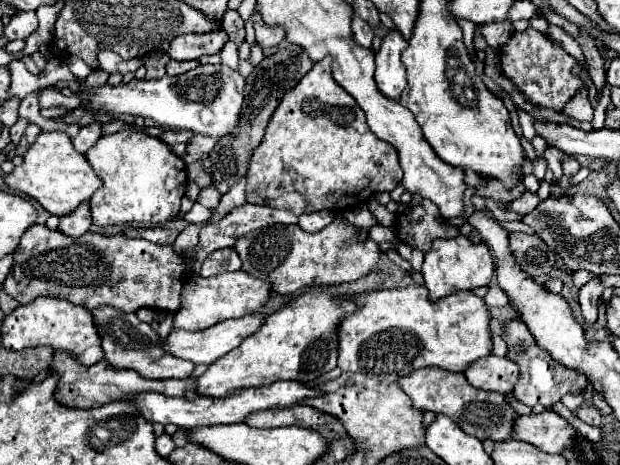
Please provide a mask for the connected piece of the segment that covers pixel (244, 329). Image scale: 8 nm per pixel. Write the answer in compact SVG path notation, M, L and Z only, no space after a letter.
M252 313L252 315L246 315L246 317L240 317L240 319L226 319L226 321L220 321L218 325L212 325L210 329L204 329L204 331L172 331L164 343L164 351L166 353L172 353L176 357L182 357L182 359L188 359L192 363L204 363L204 365L210 365L214 363L218 357L226 355L228 351L236 349L248 335L256 333L262 323L264 323L264 317L266 313Z

